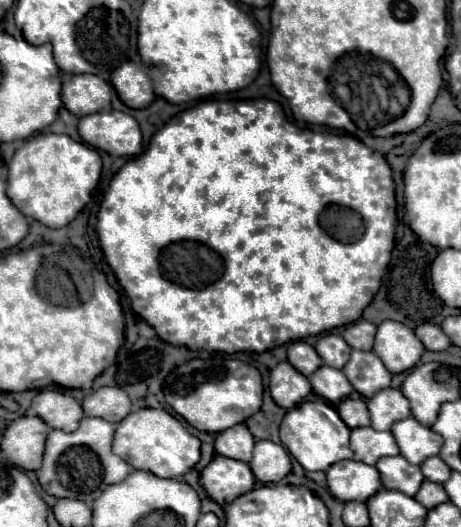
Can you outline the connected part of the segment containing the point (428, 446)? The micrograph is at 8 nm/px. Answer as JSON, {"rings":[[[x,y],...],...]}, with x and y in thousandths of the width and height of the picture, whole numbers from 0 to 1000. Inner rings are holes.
{"rings":[[[883,791],[866,803],[857,803],[848,822],[857,825],[870,863],[896,882],[913,882],[926,867],[952,863],[957,844],[961,844],[957,825],[939,822],[931,810],[913,806],[896,791]]]}

